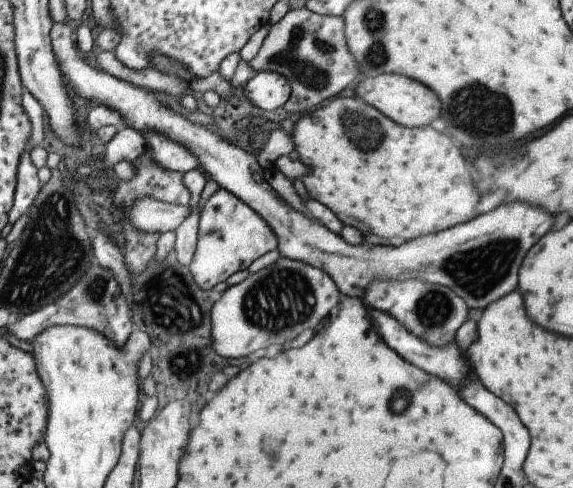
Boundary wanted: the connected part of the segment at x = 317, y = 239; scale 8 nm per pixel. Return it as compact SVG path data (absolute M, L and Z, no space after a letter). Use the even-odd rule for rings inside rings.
M63 21L53 24L49 32L49 39L61 81L70 91L70 95L73 96L75 94L78 98L84 99L84 101L91 101L94 103L94 106L98 105L118 113L122 123L128 125L128 127L134 127L138 133L161 133L166 139L174 141L176 145L180 145L186 151L190 151L198 162L196 168L203 172L206 180L212 180L221 189L232 193L232 195L239 198L240 201L248 205L263 218L263 221L276 235L277 250L281 258L297 260L298 262L303 262L323 270L331 278L334 285L336 285L340 295L362 297L362 289L365 287L364 283L370 283L373 280L406 280L407 278L416 278L426 283L439 284L450 289L457 297L464 301L464 304L471 312L480 311L488 303L492 303L492 301L496 301L496 299L500 299L500 297L504 297L504 295L508 295L510 291L516 289L516 271L520 261L522 261L522 257L554 225L552 213L548 213L544 209L538 209L538 207L528 205L528 203L508 203L508 205L496 207L496 209L478 215L469 221L454 225L450 229L444 229L444 231L440 231L436 235L412 239L412 241L406 241L406 243L402 243L398 247L394 247L394 245L378 245L376 243L378 239L372 237L372 235L366 237L364 243L349 245L339 235L331 233L310 215L306 217L306 215L288 207L263 179L264 170L258 166L257 159L253 155L242 151L236 145L232 145L225 138L218 137L216 133L204 129L202 125L192 123L184 115L180 115L178 111L166 107L164 103L160 103L156 99L153 91L146 91L146 88L141 89L136 87L136 85L122 81L122 79L116 79L103 70L91 67L83 58L78 57L74 47L75 39L67 22Z

